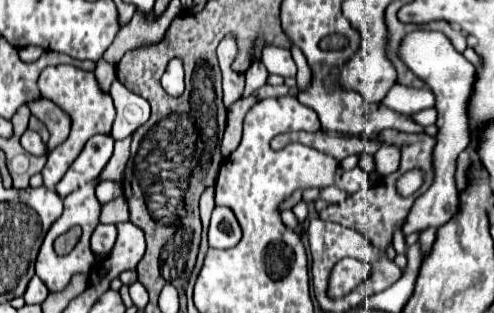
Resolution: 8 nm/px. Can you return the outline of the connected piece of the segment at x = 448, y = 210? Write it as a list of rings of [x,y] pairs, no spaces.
[[[413,31],[403,37],[399,45],[399,59],[421,79],[435,95],[437,135],[433,147],[433,185],[417,197],[405,221],[403,233],[415,233],[427,227],[445,225],[459,211],[459,191],[455,185],[457,155],[469,145],[469,101],[477,77],[477,69],[453,47],[453,43],[439,31]]]

